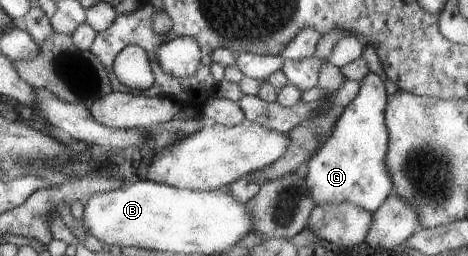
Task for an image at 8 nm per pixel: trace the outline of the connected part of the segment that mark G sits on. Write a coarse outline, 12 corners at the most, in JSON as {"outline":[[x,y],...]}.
{"outline":[[369,72],[307,161],[315,201],[390,194],[386,89]]}

